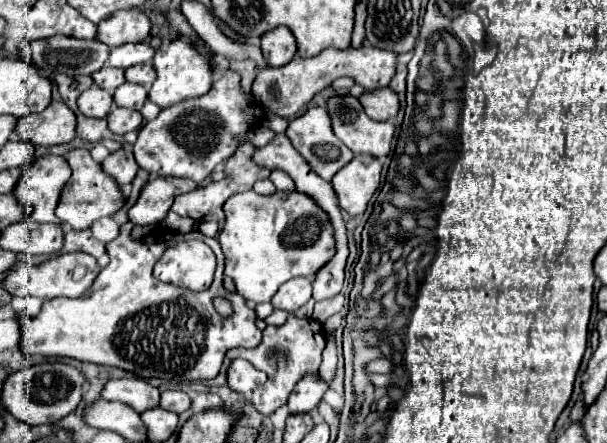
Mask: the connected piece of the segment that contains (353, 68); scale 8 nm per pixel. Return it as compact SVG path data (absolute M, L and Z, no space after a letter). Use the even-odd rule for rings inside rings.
M369 44L345 50L329 48L323 50L317 58L293 58L289 64L281 68L257 70L257 78L253 82L253 100L267 112L273 112L283 118L293 118L305 104L311 102L311 98L317 92L327 88L337 78L349 76L355 80L355 84L363 86L365 90L387 88L395 76L395 68L397 68L397 54L391 50L381 50Z

